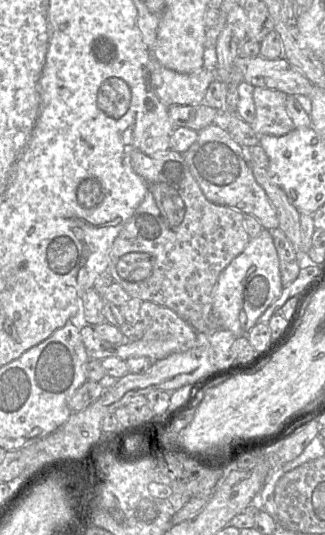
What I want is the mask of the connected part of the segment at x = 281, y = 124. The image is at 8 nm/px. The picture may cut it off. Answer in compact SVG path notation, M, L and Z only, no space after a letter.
M254 88L256 114L250 126L255 133L260 136L283 136L295 128L286 109L287 96L278 90Z

